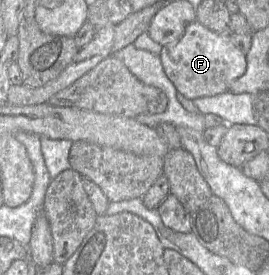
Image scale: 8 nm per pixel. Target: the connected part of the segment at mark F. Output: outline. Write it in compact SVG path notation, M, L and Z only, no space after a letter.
M197 20L186 26L179 40L162 46L159 57L166 76L173 83L177 92L190 100L227 92L229 86L246 71L246 56L231 42L230 34L213 32Z

